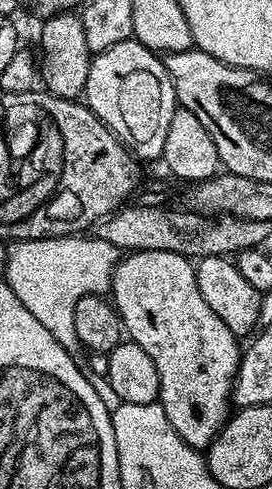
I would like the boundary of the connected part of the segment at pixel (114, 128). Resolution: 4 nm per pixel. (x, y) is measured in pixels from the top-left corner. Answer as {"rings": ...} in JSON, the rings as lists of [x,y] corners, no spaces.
{"rings":[[[134,37],[98,52],[88,69],[85,102],[98,119],[120,139],[140,161],[158,160],[165,149],[169,121],[177,106],[173,81],[162,58]]]}

